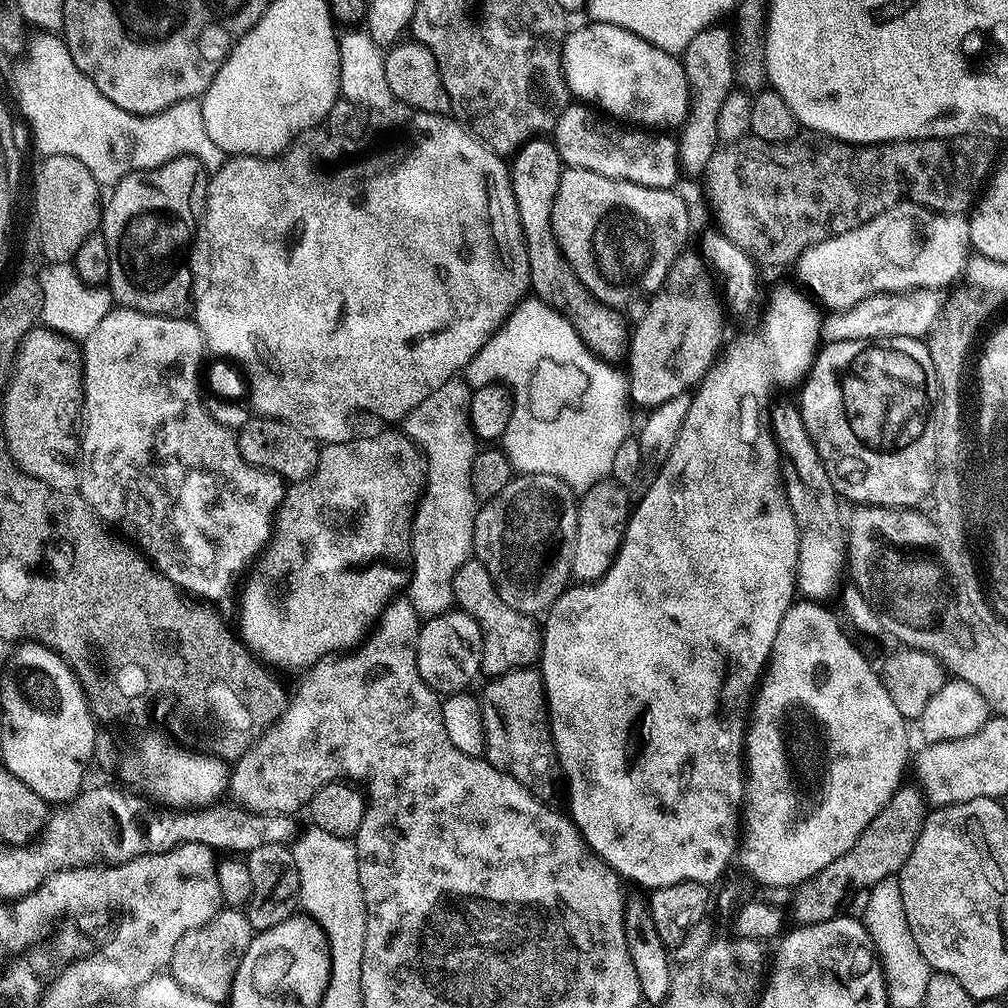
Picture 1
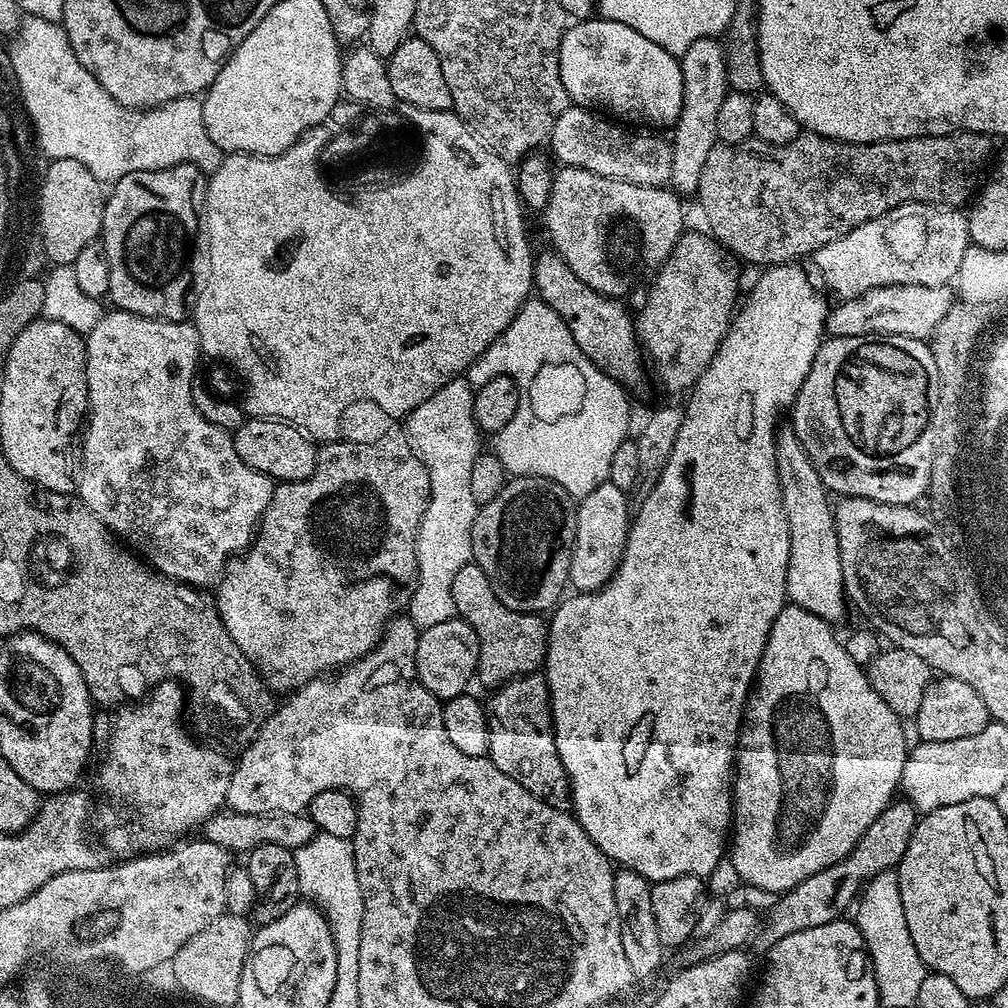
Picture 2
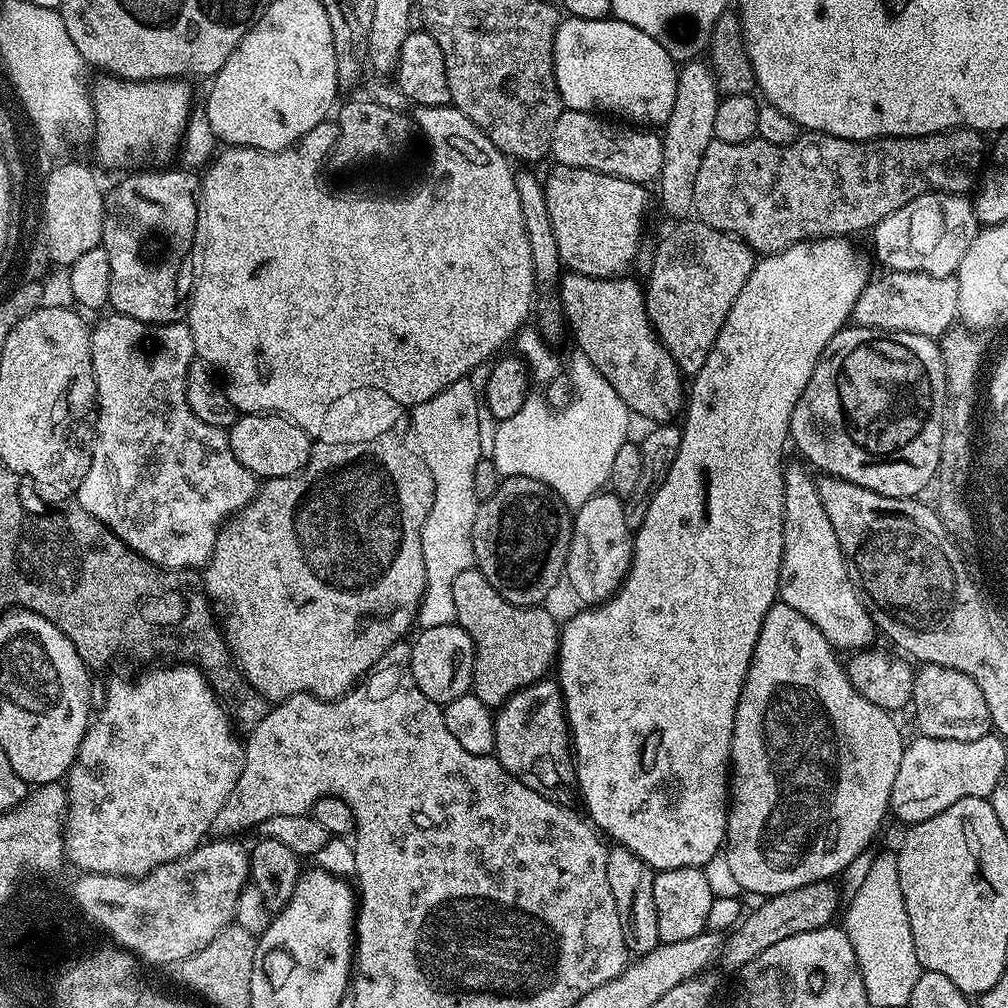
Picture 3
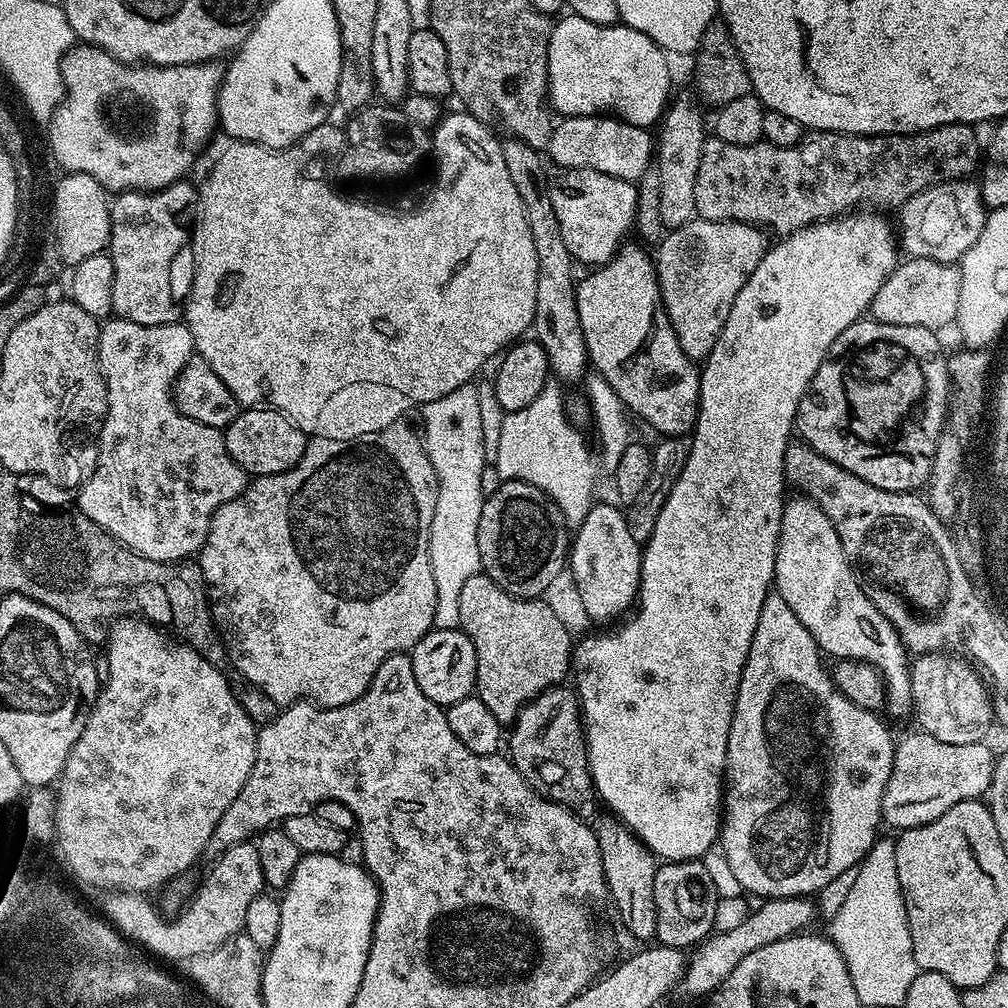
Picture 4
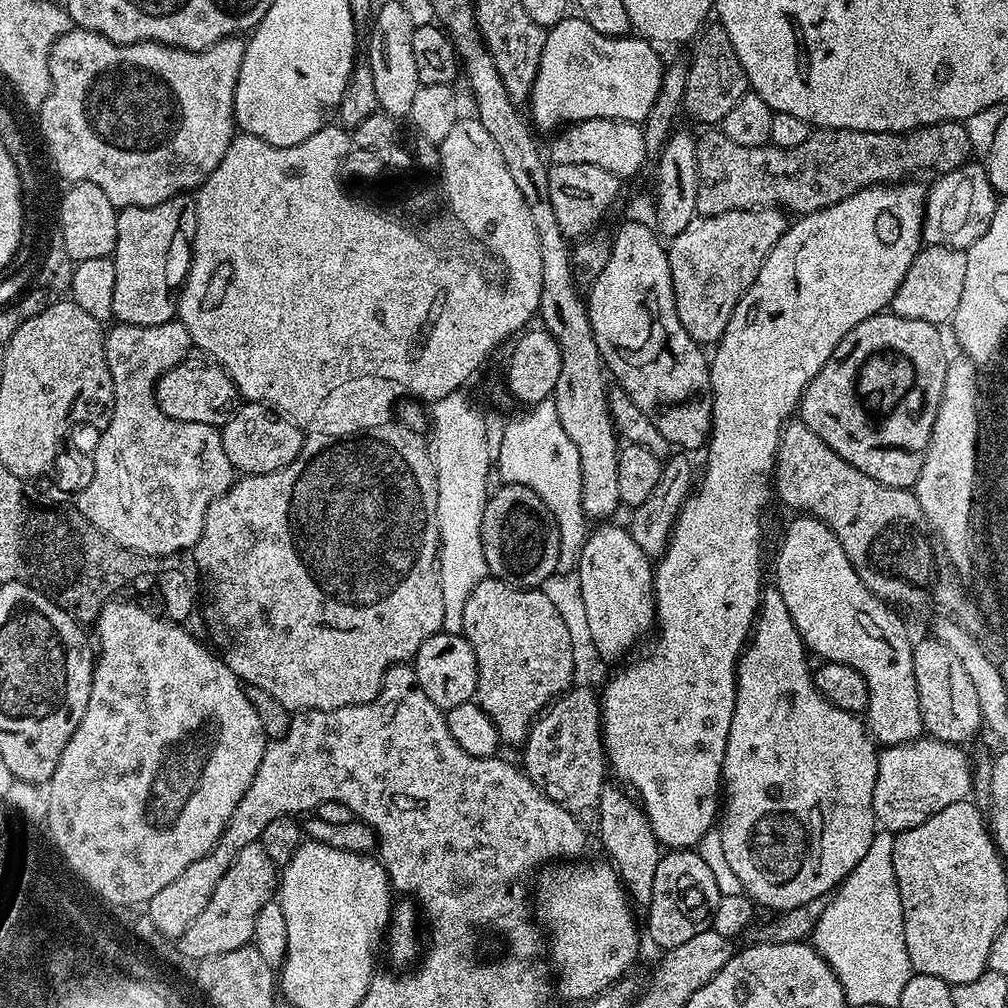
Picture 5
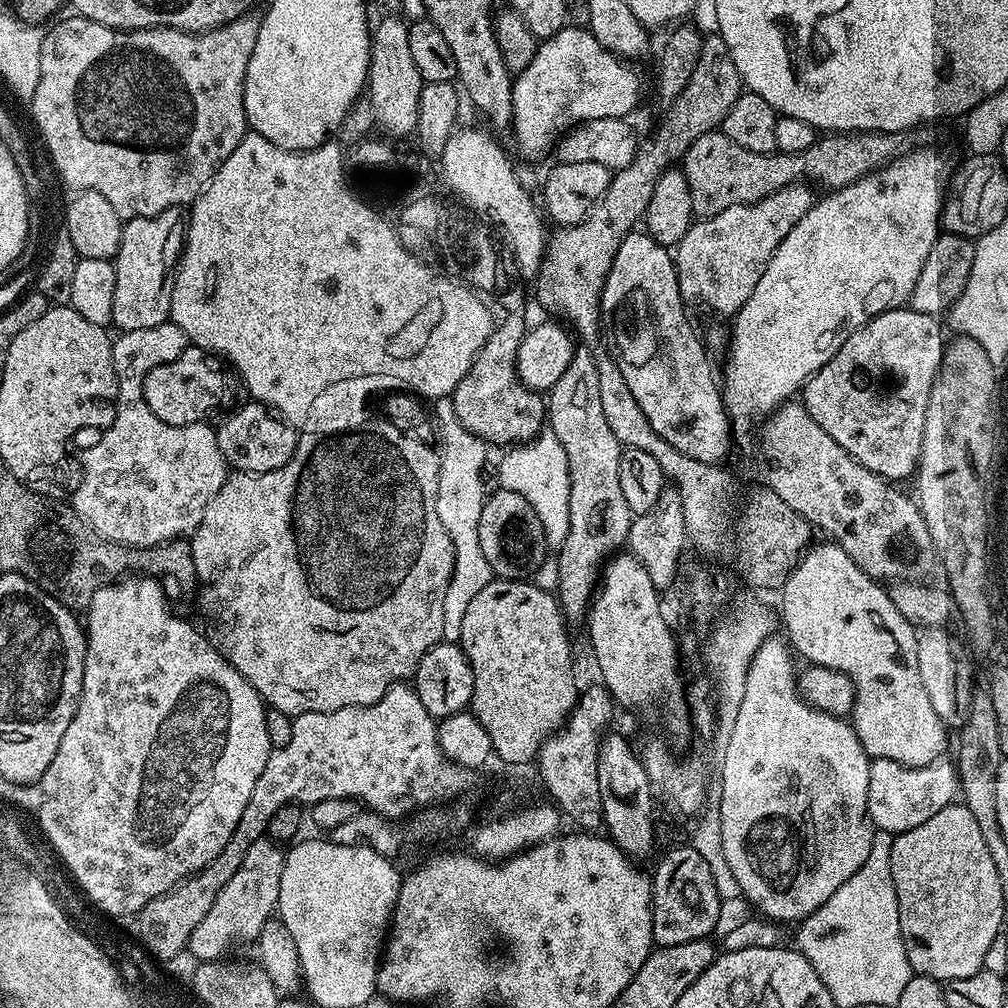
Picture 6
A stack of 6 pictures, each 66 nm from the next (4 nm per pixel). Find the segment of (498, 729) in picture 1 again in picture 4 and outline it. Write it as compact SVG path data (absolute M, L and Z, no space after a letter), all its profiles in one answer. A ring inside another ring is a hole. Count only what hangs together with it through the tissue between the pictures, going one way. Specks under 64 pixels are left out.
M557 686L548 688L542 694L538 694L529 701L520 713L516 715L514 723L506 736L506 752L510 757L512 765L520 772L524 773L525 780L532 789L539 792L545 800L552 800L556 804L562 805L569 810L579 809L580 804L580 772L582 776L582 764L576 760L571 760L564 751L567 748L584 748L584 721L580 714L580 699L576 697L575 691L571 687Z

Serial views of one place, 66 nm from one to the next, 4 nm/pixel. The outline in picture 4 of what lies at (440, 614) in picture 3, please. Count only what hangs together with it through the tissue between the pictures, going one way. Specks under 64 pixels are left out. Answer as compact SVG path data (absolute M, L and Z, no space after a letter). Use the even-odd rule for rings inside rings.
M471 383L450 390L443 398L424 404L424 432L422 443L424 452L434 466L438 482L438 502L434 506L434 518L430 522L430 566L434 570L434 625L438 628L459 628L458 597L462 586L470 578L481 575L480 555L478 554L478 518L482 518L482 506L486 499L484 492L484 408L480 396L472 389Z

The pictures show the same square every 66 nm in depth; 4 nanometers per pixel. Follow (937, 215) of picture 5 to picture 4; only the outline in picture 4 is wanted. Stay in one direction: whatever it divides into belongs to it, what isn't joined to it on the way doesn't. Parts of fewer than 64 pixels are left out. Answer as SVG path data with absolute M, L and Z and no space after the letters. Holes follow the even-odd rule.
M971 179L951 180L945 184L931 184L917 196L901 204L898 209L898 244L908 251L912 258L929 256L943 264L956 264L964 257L966 250L978 242L986 219L984 199L980 193L979 183Z

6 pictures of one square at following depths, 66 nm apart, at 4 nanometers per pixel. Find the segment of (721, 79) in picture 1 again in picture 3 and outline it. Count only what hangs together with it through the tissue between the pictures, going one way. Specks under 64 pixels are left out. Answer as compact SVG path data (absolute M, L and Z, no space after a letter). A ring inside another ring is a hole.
M697 58L687 61L677 71L674 110L670 110L670 118L662 125L664 149L658 181L660 204L668 216L684 218L693 211L694 178L698 178L698 166L702 166L706 146L710 146L714 139L714 114L718 114L721 99L722 93L716 87L716 75L712 73L711 64Z

